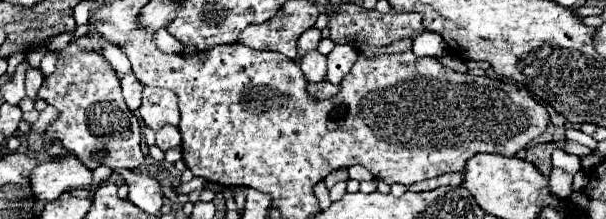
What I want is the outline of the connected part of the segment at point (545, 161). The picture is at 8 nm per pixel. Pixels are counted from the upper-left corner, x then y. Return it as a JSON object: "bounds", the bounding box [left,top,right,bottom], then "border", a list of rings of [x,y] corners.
{"bounds":[525,141,565,177],"border":[[[557,141],[557,143],[537,143],[537,145],[531,145],[527,149],[527,155],[525,155],[525,161],[533,163],[545,177],[551,175],[551,153],[555,149],[565,149],[565,141]]]}

